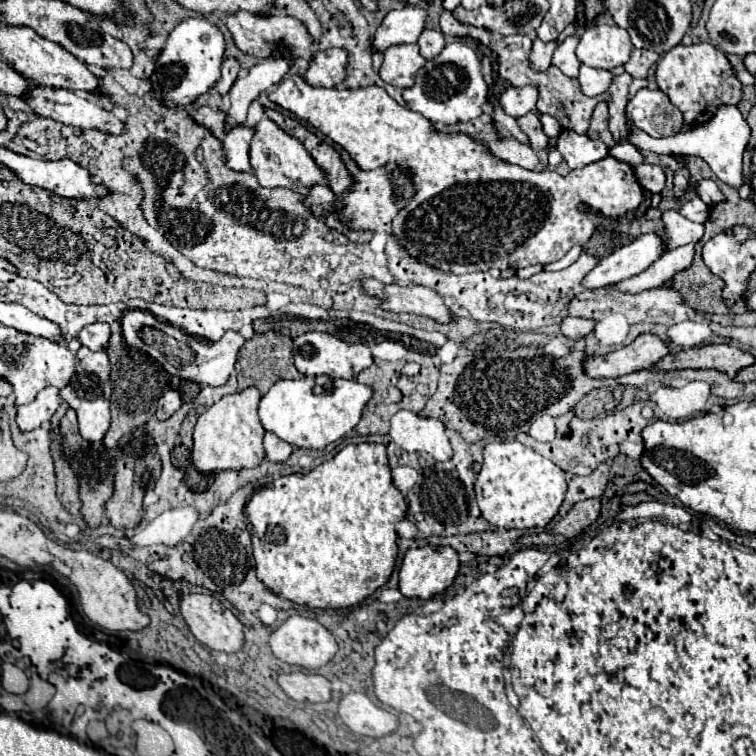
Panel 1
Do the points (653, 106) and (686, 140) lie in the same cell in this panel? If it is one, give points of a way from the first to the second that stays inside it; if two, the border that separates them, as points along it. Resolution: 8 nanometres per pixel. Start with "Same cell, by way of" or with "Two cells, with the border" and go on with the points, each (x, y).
Two cells, with the border (631, 127), (642, 129), (647, 135), (657, 139), (677, 135), (686, 127)

